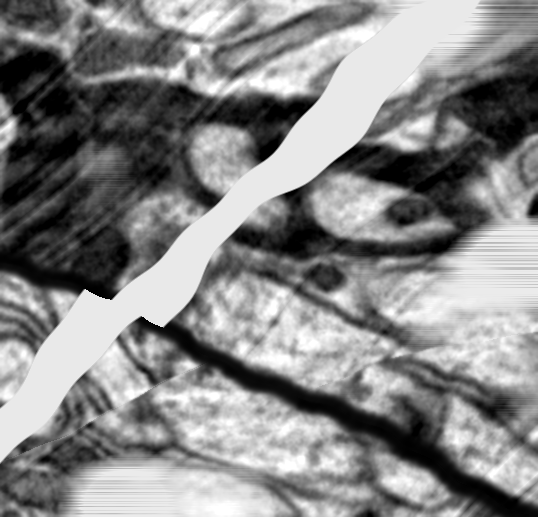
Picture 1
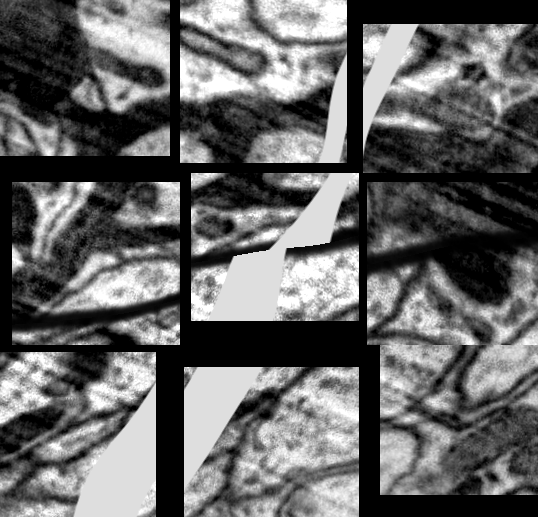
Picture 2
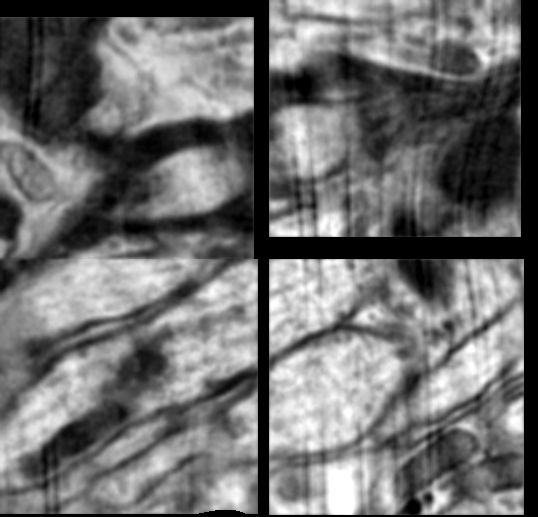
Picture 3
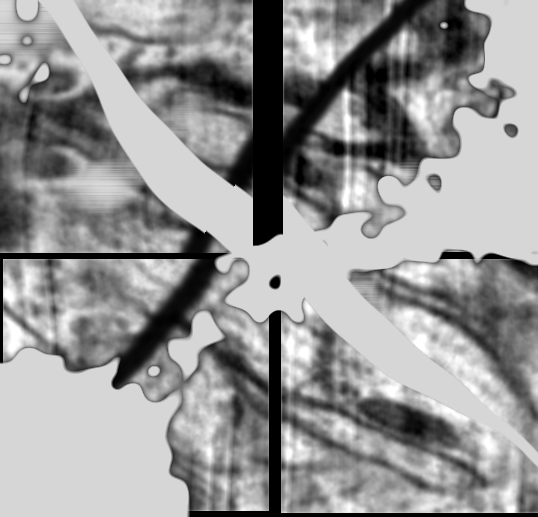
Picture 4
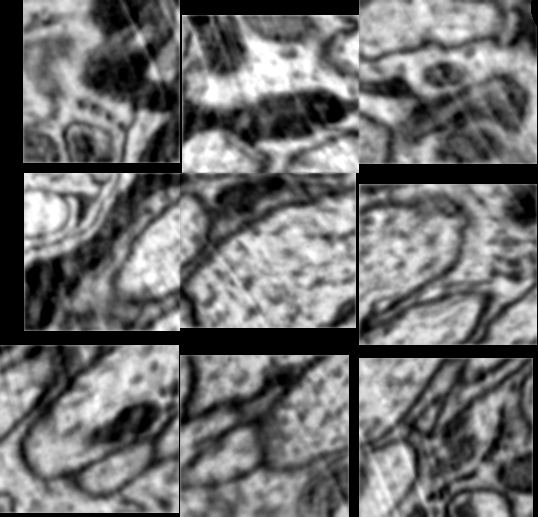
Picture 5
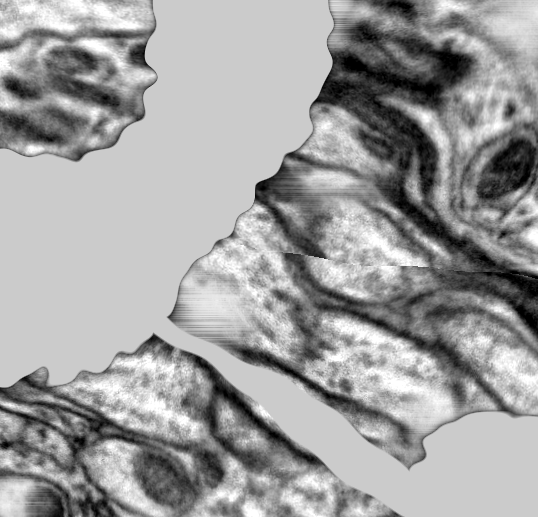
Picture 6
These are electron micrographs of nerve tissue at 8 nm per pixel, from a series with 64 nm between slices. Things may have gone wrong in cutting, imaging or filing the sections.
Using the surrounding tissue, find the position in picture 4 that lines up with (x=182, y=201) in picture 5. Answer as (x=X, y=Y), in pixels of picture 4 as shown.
(x=343, y=170)

